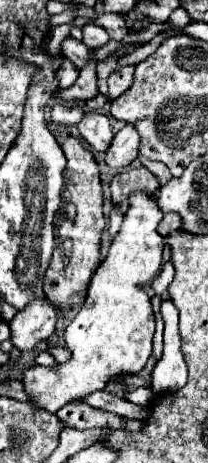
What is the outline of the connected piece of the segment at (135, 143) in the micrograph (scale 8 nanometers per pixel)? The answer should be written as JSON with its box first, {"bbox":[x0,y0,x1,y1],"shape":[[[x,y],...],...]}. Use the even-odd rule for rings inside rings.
{"bbox":[106,125,140,167],"shape":[[[124,125],[112,139],[110,149],[106,151],[106,163],[108,167],[128,167],[140,151],[140,137],[138,131],[134,129],[134,125]]]}

